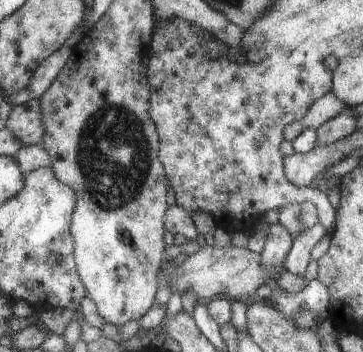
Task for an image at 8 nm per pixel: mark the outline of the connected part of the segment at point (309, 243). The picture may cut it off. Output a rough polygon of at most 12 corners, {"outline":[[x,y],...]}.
{"outline":[[318,222],[295,236],[285,268],[304,277],[312,248],[327,234]]}

